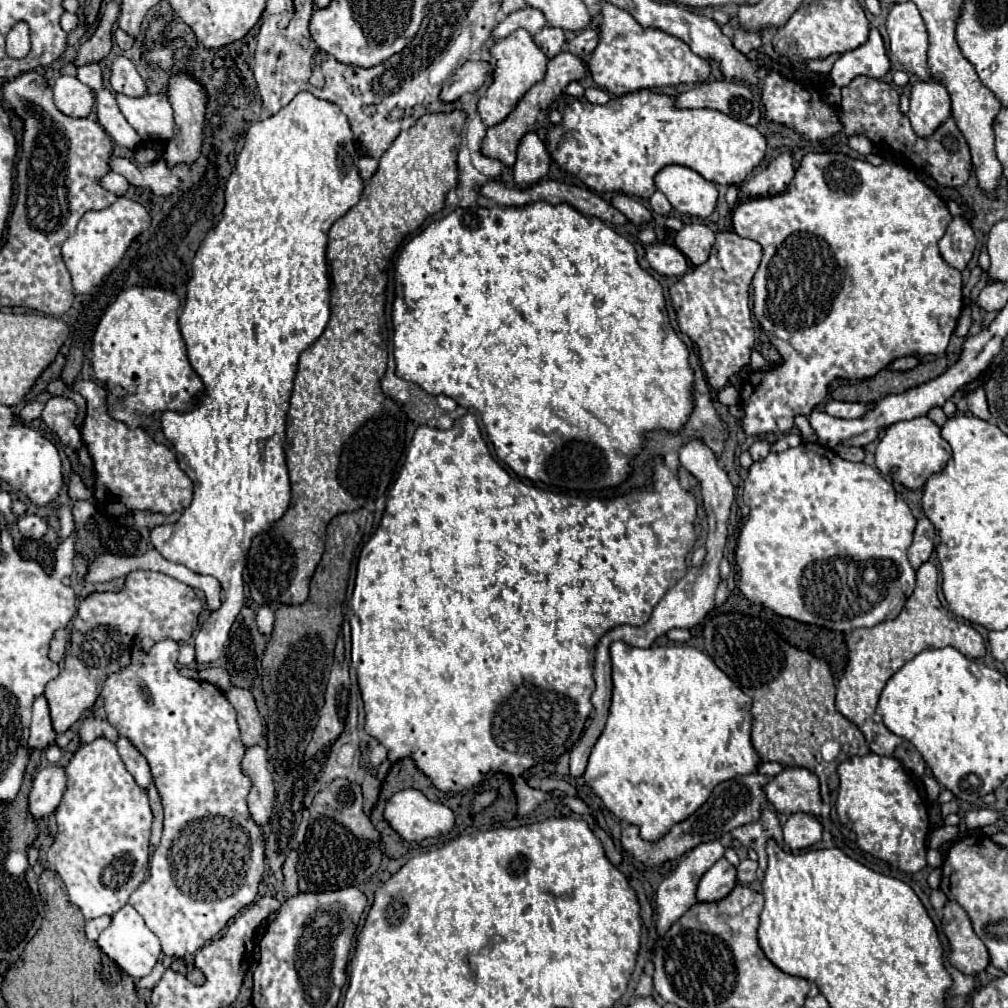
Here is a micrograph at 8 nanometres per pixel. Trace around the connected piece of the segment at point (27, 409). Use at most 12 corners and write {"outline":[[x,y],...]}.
{"outline":[[26,403],[16,415],[22,425],[38,419],[42,403]]}

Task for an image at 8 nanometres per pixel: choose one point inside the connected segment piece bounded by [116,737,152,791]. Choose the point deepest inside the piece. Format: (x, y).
(135, 763)

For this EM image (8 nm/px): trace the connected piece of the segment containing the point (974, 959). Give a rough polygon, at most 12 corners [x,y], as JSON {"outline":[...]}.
{"outline":[[946,903],[942,925],[952,947],[950,963],[976,975],[990,963],[968,913]]}

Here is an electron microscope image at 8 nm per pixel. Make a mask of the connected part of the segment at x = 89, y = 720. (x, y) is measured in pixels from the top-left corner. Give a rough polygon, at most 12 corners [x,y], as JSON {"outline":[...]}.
{"outline":[[86,717],[78,729],[84,743],[98,737],[118,741],[118,731],[108,723]]}

